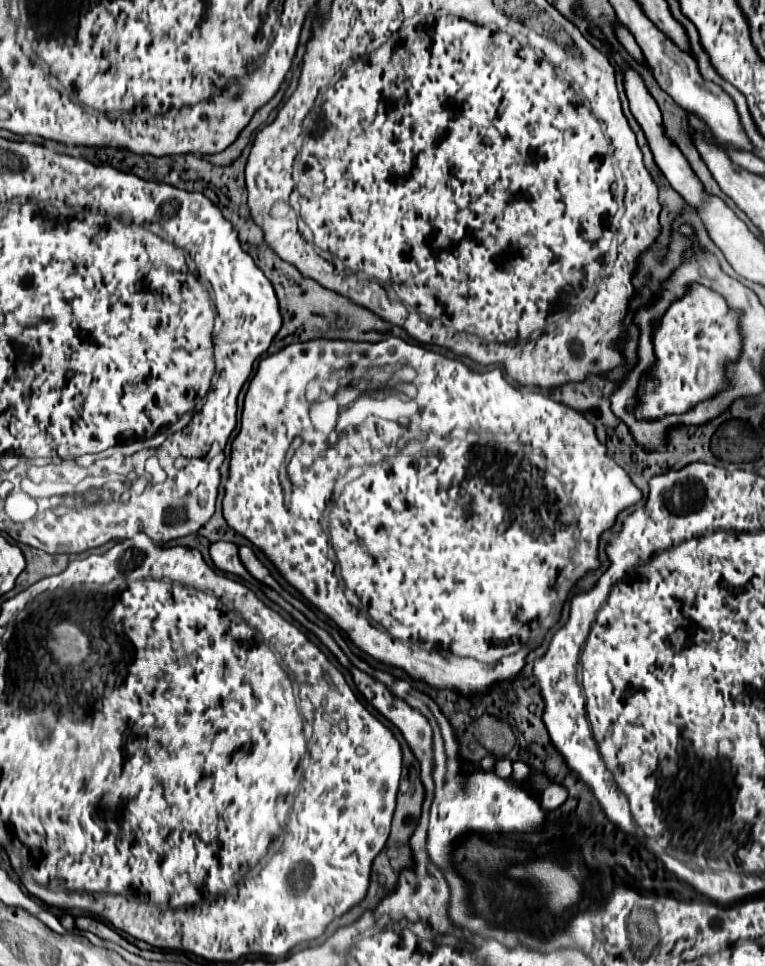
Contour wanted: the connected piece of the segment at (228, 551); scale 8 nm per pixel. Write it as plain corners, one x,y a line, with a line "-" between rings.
232,542
210,544
210,558
218,570
240,576
246,582
250,580
250,574
244,570
244,566
240,566
238,554
236,554
236,544
232,544

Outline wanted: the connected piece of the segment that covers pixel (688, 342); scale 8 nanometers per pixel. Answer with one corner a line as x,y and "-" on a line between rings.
692,286
680,302
674,302
660,326
656,328
654,350
656,350
656,366
652,368
650,378
644,378
644,386
640,386
640,406
636,406
638,418
662,418
664,414
682,414
684,410
696,406
706,398
712,398
716,392
728,386
724,376
724,366
728,360
736,360
742,348
742,336
738,334
738,314
728,312
728,306
720,294
712,294
712,290
704,286

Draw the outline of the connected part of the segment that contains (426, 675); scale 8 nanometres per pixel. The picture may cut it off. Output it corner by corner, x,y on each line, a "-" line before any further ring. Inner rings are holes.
318,338
318,340
310,340
310,342
300,342
300,344
290,344
290,346
286,346
286,348
282,348
282,350
280,350
280,352
276,352
276,354
272,354
272,356
266,356
266,358
262,358
262,360
260,360
260,364
258,364
258,370
256,370
256,376
254,376
254,378
252,378
252,380
250,380
250,384
248,384
248,392
246,392
246,396
244,396
244,408
242,408
242,420
240,420
240,432
238,432
238,436
236,436
236,438
234,438
234,440
232,440
232,450
230,450
230,464
228,464
228,480
226,480
226,484
224,484
224,500
222,500
222,514
224,514
224,520
226,520
226,524
228,524
228,526
230,526
230,528
232,528
232,530
234,530
234,532
238,532
238,534
242,534
242,536
244,536
244,538
248,538
248,540
250,540
250,542
252,542
252,544
254,544
254,546
256,546
256,548
258,548
258,550
260,550
260,552
262,552
262,554
264,554
264,556
266,556
266,558
268,558
268,560
270,560
270,562
272,562
272,564
274,564
274,566
276,566
276,570
278,570
278,572
280,572
280,574
282,574
282,576
284,576
284,580
286,580
286,582
288,582
288,584
290,584
290,586
294,586
294,588
296,588
296,590
298,590
298,592
300,592
300,594
302,594
302,596
304,596
304,598
306,598
306,600
308,600
308,602
310,602
310,604
312,604
312,606
316,606
316,608
318,608
318,610
320,610
320,612
322,612
322,614
326,614
326,616
328,616
328,618
330,618
330,620
332,620
332,622
334,622
334,624
336,624
336,626
338,626
338,628
340,628
340,630
342,630
342,632
344,632
344,634
346,634
346,638
348,638
348,640
350,640
350,642
352,642
352,644
354,644
354,646
356,646
356,648
360,648
360,650
364,650
364,654
368,654
368,656
372,656
372,658
374,658
374,660
378,660
378,662
382,662
382,664
386,664
386,666
392,666
392,668
400,668
400,670
404,670
404,672
406,672
406,674
408,674
408,676
410,676
410,678
412,678
412,680
422,680
422,682
426,682
426,684
428,684
428,686
432,686
432,688
440,688
440,690
442,690
442,688
448,688
448,690
454,690
454,692
458,692
458,694
460,694
460,695
462,695
462,696
464,696
464,698
470,698
470,696
476,696
476,695
480,695
480,694
485,694
485,693
486,693
486,692
487,692
487,691
488,691
488,690
489,690
489,689
490,689
490,688
491,688
491,687
492,687
492,685
494,685
494,684
496,684
496,683
503,683
503,682
508,682
508,683
510,683
510,684
512,684
512,683
513,683
513,682
514,682
514,680
515,680
515,679
516,679
516,677
517,677
517,676
518,676
518,675
519,675
519,673
520,673
520,671
521,671
521,670
522,670
522,668
523,668
523,667
524,667
524,666
525,666
525,664
526,664
526,662
524,662
524,660
526,660
526,656
528,656
528,654
520,654
520,652
528,652
528,650
532,650
532,649
533,649
533,648
536,648
536,647
538,647
538,646
539,646
539,645
540,645
540,644
541,644
541,643
542,643
542,640
543,640
543,638
544,638
544,636
545,636
545,634
546,634
546,633
547,633
547,631
548,631
548,630
549,630
549,629
550,629
550,628
552,628
552,627
553,627
553,626
554,626
554,624
555,624
555,623
556,623
556,622
557,622
557,621
558,621
558,619
559,619
559,618
560,618
560,614
561,614
561,610
562,610
562,607
563,607
563,605
564,605
564,603
565,603
565,600
566,600
566,599
567,599
567,598
568,598
568,593
569,593
569,592
570,592
570,590
571,590
571,588
573,588
573,586
574,586
574,585
575,585
575,584
576,584
576,582
577,582
577,581
578,581
578,580
579,580
579,578
582,578
582,576
586,576
586,574
588,574
588,572
592,572
592,570
596,570
596,569
597,569
597,568
598,568
598,567
599,567
599,566
600,566
600,562
599,562
599,560
598,560
598,547
599,547
599,542
600,542
600,534
602,534
602,532
606,532
606,530
610,530
610,528
612,528
612,526
614,526
614,522
616,522
616,516
618,516
618,514
620,514
620,512
622,512
622,510
626,510
626,508
630,508
630,506
634,506
634,504
636,504
636,502
638,502
638,500
640,500
640,498
642,498
642,492
640,492
640,490
638,490
638,488
636,488
636,486
634,486
634,484
632,484
632,482
630,482
630,478
628,478
628,474
626,474
626,472
624,472
624,470
622,470
622,468
620,468
620,466
618,466
618,464
616,464
616,462
614,462
614,460
612,460
612,456
610,456
610,454
608,454
608,450
606,450
606,446
604,446
604,444
602,444
602,442
600,442
600,440
598,440
598,438
596,438
596,432
594,432
594,426
592,426
592,424
590,424
590,422
588,422
588,420
586,420
586,418
584,418
584,416
582,416
582,414
580,414
580,412
576,412
576,410
572,410
572,408
570,408
570,406
564,406
564,404
558,404
558,402
554,402
554,400
552,400
552,398
548,398
548,396
542,396
542,394
540,394
540,392
536,392
536,390
518,390
518,388
514,388
514,386
512,386
512,384
511,384
511,383
510,383
510,382
509,382
509,381
508,381
508,379
507,379
507,378
506,378
506,376
505,376
505,375
504,375
504,373
503,373
503,371
502,371
502,369
500,369
500,368
494,368
494,369
493,369
493,370
490,370
490,371
486,371
486,372
483,372
483,373
480,373
480,372
472,372
472,370
470,370
470,368
468,368
468,366
464,366
464,364
462,364
462,362
461,362
461,361
460,361
460,360
459,360
459,359
458,359
458,358
449,358
449,357
447,357
447,356
446,356
446,355
444,355
444,354
442,354
442,353
439,353
439,352
432,352
432,350
426,350
426,348
422,348
422,346
416,346
416,344
408,344
408,342
404,342
404,340
402,340
402,338
386,338
386,340
380,340
380,342
376,342
376,344
370,344
370,342
350,342
350,340
326,340
326,338
-
356,360
362,360
362,366
364,366
364,368
368,368
368,366
386,366
386,364
388,364
388,366
402,366
402,364
406,364
406,366
410,366
410,368
414,368
414,370
416,370
416,378
414,378
414,382
412,382
412,384
414,384
414,386
416,386
416,388
417,388
417,395
416,395
416,397
415,397
415,398
413,398
413,399
412,399
412,404
404,404
404,402
403,402
403,401
402,401
402,400
401,400
401,401
400,401
400,400
398,400
398,401
396,401
396,396
395,396
395,395
396,395
396,394
394,394
394,395
393,395
393,396
392,396
392,395
391,395
391,396
389,396
389,394
387,394
387,393
388,393
388,392
389,392
389,390
386,390
386,389
384,389
384,392
385,392
385,393
384,393
384,397
383,397
383,394
382,394
382,393
381,393
381,394
380,394
380,397
379,397
379,396
378,396
378,397
375,397
375,395
373,395
373,394
368,394
368,393
363,393
363,394
361,394
361,395
360,395
360,396
359,396
359,397
358,397
358,398
357,398
357,399
356,399
356,400
355,400
355,401
354,401
354,403
353,403
353,405
352,405
352,406
351,406
351,407
350,407
350,408
349,408
349,409
347,409
347,410
345,410
345,411
343,411
343,412
341,412
341,413
340,413
340,415
339,415
339,418
338,418
338,421
337,421
337,425
336,425
336,428
335,428
335,430
334,430
334,433
333,433
333,434
334,434
334,435
336,435
336,436
337,436
337,438
338,438
338,440
337,440
337,444
336,444
336,445
332,445
332,444
331,444
331,441
333,441
333,439
332,439
332,438
331,438
331,437
330,437
330,435
329,435
329,436
328,436
328,441
327,441
327,445
328,445
328,447
327,447
327,449
325,449
325,450
322,450
322,433
321,433
321,432
320,432
320,431
317,431
317,430
315,430
315,429
314,429
314,427
312,427
312,424
310,424
310,416
308,416
308,406
310,406
310,404
308,404
308,400
306,400
306,396
304,396
304,392
306,392
306,384
308,384
308,382
310,382
310,380
314,380
314,378
332,378
332,376
334,376
334,374
338,374
338,372
340,372
340,370
346,370
346,368
350,368
350,366
354,366
354,364
356,364
-
416,466
418,466
418,468
420,468
420,466
428,466
428,468
426,468
426,470
430,470
430,472
426,472
426,474
424,474
424,476
426,476
426,500
424,500
424,506
422,506
422,504
420,504
420,506
416,506
416,508
414,508
414,512
412,512
412,514
410,514
410,516
408,516
408,518
402,518
402,516
404,516
404,514
402,514
402,512
404,512
404,468
416,468
-
476,470
480,470
480,472
482,472
482,474
484,474
484,476
476,476
-
544,475
546,475
546,476
548,476
548,477
550,477
550,486
548,486
548,482
544,482
-
468,482
472,482
472,484
476,484
476,486
472,486
472,490
470,490
470,492
472,492
472,494
468,494
468,490
466,490
466,486
468,486
-
508,502
512,502
512,510
522,510
522,528
520,528
520,518
516,518
516,514
512,514
512,512
510,512
510,506
508,506
-
326,506
332,506
332,508
330,508
330,524
328,524
328,532
326,532
326,526
322,526
322,524
324,524
324,515
325,515
325,510
326,510
-
530,512
546,512
546,540
540,540
540,536
538,536
538,534
534,534
534,532
536,532
536,530
534,530
534,528
536,528
536,526
538,526
538,528
540,528
540,526
542,526
542,524
540,524
540,522
542,522
542,520
540,520
540,518
538,518
538,520
536,520
536,518
530,518
-
330,542
332,542
332,548
334,548
334,556
336,556
336,562
338,562
338,566
340,566
340,576
342,576
342,580
344,580
344,584
342,584
342,580
340,580
340,578
338,578
338,572
336,572
336,564
334,564
334,562
332,562
332,560
330,560
330,558
328,558
328,552
330,552
-
344,586
346,586
346,590
350,590
350,592
354,592
354,594
358,594
358,596
362,596
362,598
368,598
368,613
367,613
367,615
366,615
366,617
364,617
364,614
360,614
360,612
358,612
358,610
356,610
356,608
354,608
354,606
350,606
350,604
348,604
348,600
346,600
346,598
344,598
-
449,654
453,654
453,655
454,655
454,656
468,656
468,658
474,658
474,660
478,660
478,662
482,662
482,664
483,664
483,665
482,665
482,666
478,666
478,668
476,668
476,670
468,670
468,664
466,664
466,662
462,662
462,660
448,660
448,658
446,658
446,657
448,657
448,656
449,656

